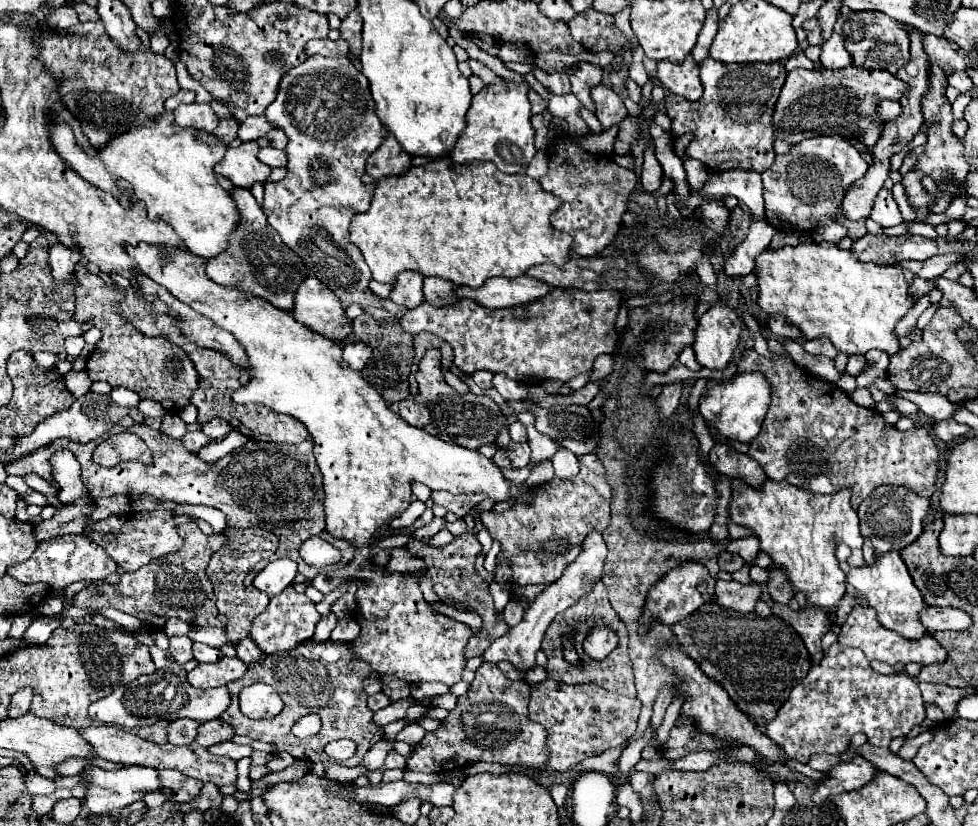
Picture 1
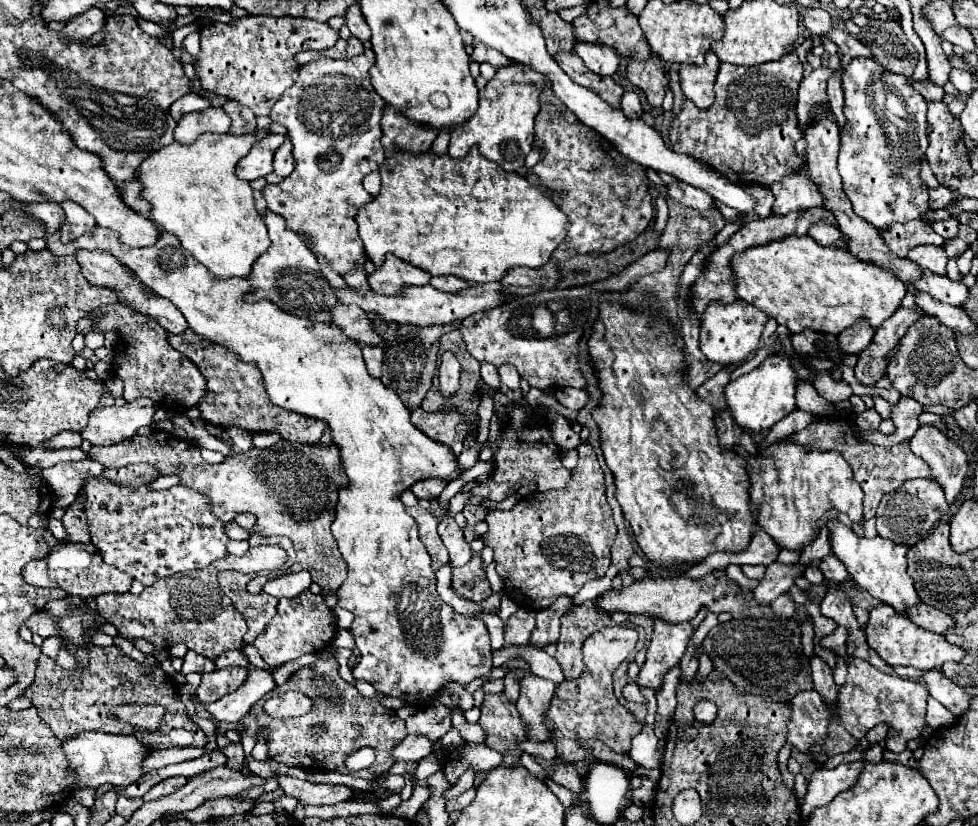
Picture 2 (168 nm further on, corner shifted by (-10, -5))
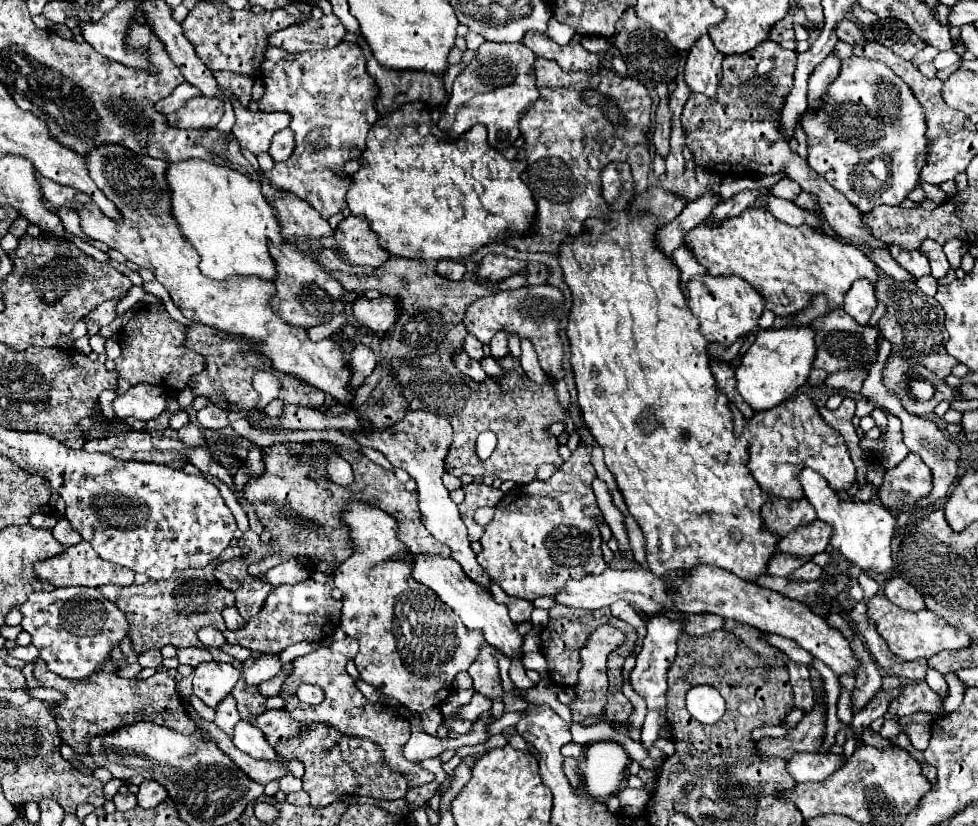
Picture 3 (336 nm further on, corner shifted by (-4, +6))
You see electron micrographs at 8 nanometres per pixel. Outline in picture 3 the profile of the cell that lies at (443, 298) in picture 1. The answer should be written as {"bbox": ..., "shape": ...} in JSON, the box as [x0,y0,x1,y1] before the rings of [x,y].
{"bbox":[435,261,465,281],"shape":[[[439,261],[435,265],[435,271],[451,281],[461,281],[465,277],[465,265],[461,261]]]}

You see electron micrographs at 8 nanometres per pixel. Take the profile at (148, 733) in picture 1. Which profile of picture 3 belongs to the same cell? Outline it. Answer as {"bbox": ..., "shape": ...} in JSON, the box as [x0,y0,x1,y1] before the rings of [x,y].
{"bbox":[35,659,195,755],"shape":[[[43,659],[35,661],[35,679],[43,687],[51,687],[65,695],[63,701],[51,705],[51,711],[57,713],[59,737],[63,743],[71,745],[79,755],[87,755],[87,739],[93,735],[109,733],[121,725],[131,725],[137,721],[151,721],[163,727],[171,727],[183,735],[191,735],[195,723],[189,719],[189,713],[175,689],[175,679],[165,671],[155,671],[155,675],[147,679],[123,679],[119,677],[119,667],[107,659],[99,671],[87,675],[87,679],[59,679],[59,675],[47,671],[47,663]]]}

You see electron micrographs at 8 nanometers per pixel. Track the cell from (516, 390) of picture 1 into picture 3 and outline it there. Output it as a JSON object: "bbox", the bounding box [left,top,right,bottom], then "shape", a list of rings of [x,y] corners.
{"bbox":[489,331,509,361],"shape":[[[499,331],[499,333],[491,339],[489,347],[491,347],[491,357],[493,357],[495,361],[497,361],[497,359],[507,357],[507,355],[509,355],[509,347],[507,347],[507,333],[505,333],[505,331]]]}

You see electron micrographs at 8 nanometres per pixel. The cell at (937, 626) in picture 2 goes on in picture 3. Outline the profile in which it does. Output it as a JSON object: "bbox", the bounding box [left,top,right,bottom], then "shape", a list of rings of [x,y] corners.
{"bbox":[885,577,925,613],"shape":[[[901,577],[889,579],[889,583],[885,587],[885,597],[887,595],[889,595],[889,601],[899,605],[901,609],[907,609],[907,611],[913,611],[913,613],[925,609],[923,597],[907,581],[903,581]]]}

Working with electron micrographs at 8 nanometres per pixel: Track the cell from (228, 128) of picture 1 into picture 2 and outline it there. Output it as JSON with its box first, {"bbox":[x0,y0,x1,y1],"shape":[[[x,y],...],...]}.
{"bbox":[223,100,257,134],"shape":[[[227,100],[223,110],[233,120],[233,124],[229,128],[231,134],[253,134],[255,132],[255,128],[257,128],[255,114],[247,106],[239,104],[237,100]]]}

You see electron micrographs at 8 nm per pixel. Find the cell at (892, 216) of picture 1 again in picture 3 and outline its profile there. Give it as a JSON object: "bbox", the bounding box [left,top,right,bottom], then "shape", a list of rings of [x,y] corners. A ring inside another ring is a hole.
{"bbox":[803,57,927,213],"shape":[[[849,57],[841,61],[841,73],[831,83],[823,109],[819,109],[817,113],[803,113],[803,129],[807,133],[807,145],[809,145],[807,163],[811,165],[811,169],[823,175],[839,193],[847,197],[851,205],[859,207],[859,211],[863,213],[871,211],[875,205],[881,203],[901,205],[903,199],[907,199],[907,195],[919,185],[919,171],[927,161],[925,117],[913,91],[885,63],[867,57]],[[843,105],[859,105],[863,109],[839,109]],[[879,159],[885,161],[889,173],[871,173],[867,169],[871,161],[879,161]]]}

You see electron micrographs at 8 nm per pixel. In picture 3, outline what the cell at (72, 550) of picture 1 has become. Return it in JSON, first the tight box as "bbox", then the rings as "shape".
{"bbox":[35,541,135,587],"shape":[[[85,541],[77,543],[75,547],[65,547],[59,555],[55,555],[55,559],[43,559],[43,561],[35,563],[35,575],[39,575],[39,579],[43,579],[45,583],[51,583],[55,587],[73,587],[73,585],[99,587],[99,585],[107,585],[107,583],[127,587],[133,583],[133,577],[135,577],[135,573],[127,571],[127,567],[115,567],[113,563],[99,559],[99,555],[95,555],[95,551],[91,551],[91,545],[87,545]]]}

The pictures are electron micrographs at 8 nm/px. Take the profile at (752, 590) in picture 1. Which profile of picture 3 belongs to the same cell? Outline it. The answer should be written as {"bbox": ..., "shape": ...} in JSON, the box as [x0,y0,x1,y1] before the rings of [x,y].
{"bbox":[777,519,831,557],"shape":[[[815,519],[813,523],[791,531],[785,539],[777,543],[777,549],[781,553],[789,553],[795,557],[811,557],[815,553],[825,551],[829,537],[831,537],[831,529]]]}

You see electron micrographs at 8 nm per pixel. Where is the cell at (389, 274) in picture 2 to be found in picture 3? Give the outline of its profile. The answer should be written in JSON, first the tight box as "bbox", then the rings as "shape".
{"bbox":[321,215,391,267],"shape":[[[355,215],[345,217],[335,235],[331,239],[321,239],[321,243],[325,247],[337,245],[349,265],[381,267],[387,259],[391,259],[391,255],[379,247],[379,239],[375,233],[371,233],[367,221]]]}

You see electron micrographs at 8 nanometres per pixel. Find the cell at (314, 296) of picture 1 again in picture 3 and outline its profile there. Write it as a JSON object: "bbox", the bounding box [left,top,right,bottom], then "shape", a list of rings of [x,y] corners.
{"bbox":[353,297,397,333],"shape":[[[357,297],[353,301],[353,317],[357,319],[359,325],[363,325],[365,329],[371,329],[373,333],[387,331],[397,321],[395,299],[389,299],[389,297],[377,297],[377,299]]]}

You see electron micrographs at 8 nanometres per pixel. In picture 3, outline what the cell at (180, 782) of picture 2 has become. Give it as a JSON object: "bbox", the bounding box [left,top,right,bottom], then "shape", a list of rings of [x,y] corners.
{"bbox":[137,779,167,809],"shape":[[[145,779],[141,785],[139,785],[139,793],[137,793],[137,803],[145,809],[151,809],[155,807],[157,803],[161,803],[163,799],[167,799],[167,791],[163,791],[163,785],[161,783],[155,783],[153,779]]]}

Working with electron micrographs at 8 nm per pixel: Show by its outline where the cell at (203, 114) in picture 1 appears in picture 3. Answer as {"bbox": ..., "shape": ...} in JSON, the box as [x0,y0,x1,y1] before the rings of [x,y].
{"bbox":[167,97,223,129],"shape":[[[193,97],[181,109],[167,115],[167,123],[179,129],[211,129],[223,117],[223,103],[215,97]]]}

